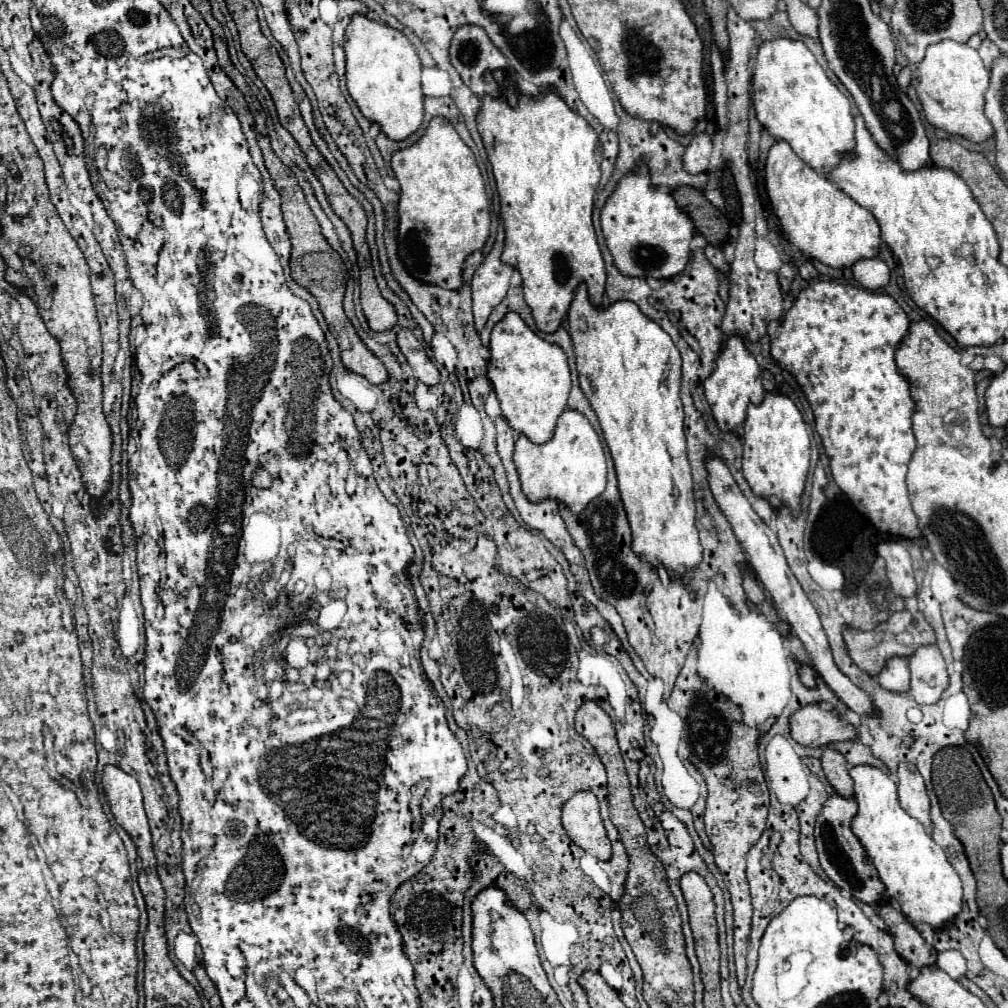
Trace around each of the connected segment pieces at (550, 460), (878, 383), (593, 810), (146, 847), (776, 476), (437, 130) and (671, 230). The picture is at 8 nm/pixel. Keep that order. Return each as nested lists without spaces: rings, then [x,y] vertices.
[[[564,409],[558,417],[556,433],[550,441],[536,445],[526,435],[520,435],[514,451],[514,465],[520,475],[522,491],[534,503],[542,499],[556,499],[580,513],[606,487],[606,457],[602,443],[590,421],[574,409]]]
[[[818,281],[800,291],[792,309],[786,313],[784,323],[768,323],[768,335],[772,339],[770,349],[774,361],[784,365],[796,377],[808,397],[816,417],[816,431],[822,437],[836,485],[876,529],[914,539],[920,537],[920,527],[906,489],[906,469],[916,449],[912,433],[914,401],[910,395],[910,383],[898,373],[894,361],[896,349],[908,337],[908,327],[910,319],[890,295],[842,283]]]
[[[578,791],[564,805],[562,823],[568,831],[568,837],[586,853],[600,861],[608,861],[612,857],[612,843],[602,825],[600,805],[594,793]]]
[[[106,765],[104,773],[102,773],[102,787],[106,791],[106,797],[108,797],[108,803],[110,803],[110,811],[114,815],[114,819],[118,821],[118,825],[132,837],[136,849],[138,849],[138,855],[144,863],[144,869],[154,869],[156,867],[156,857],[154,857],[154,851],[152,851],[152,837],[150,837],[150,827],[148,827],[148,817],[144,813],[144,805],[142,805],[142,793],[140,793],[140,785],[138,781],[124,773],[120,767],[116,765]]]
[[[766,393],[760,405],[748,405],[744,421],[742,473],[760,497],[778,497],[794,515],[800,511],[800,495],[810,467],[810,437],[796,403],[782,393]]]
[[[434,117],[418,143],[394,151],[392,171],[400,181],[400,229],[398,229],[398,255],[408,271],[426,283],[434,283],[446,289],[462,287],[462,263],[464,259],[482,249],[490,233],[490,203],[484,191],[484,179],[476,165],[472,149],[458,137],[452,123],[444,117]]]
[[[638,161],[636,169],[618,181],[614,193],[608,197],[602,209],[600,225],[614,263],[626,277],[670,279],[688,263],[694,223],[676,205],[672,193],[660,191],[656,185],[652,185],[644,161]]]

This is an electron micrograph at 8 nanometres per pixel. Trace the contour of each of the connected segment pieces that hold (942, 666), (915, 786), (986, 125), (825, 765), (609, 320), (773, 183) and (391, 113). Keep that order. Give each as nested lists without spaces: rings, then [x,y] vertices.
[[[924,645],[908,659],[912,685],[910,693],[916,703],[936,703],[948,687],[946,663],[936,645]]]
[[[900,763],[898,767],[898,797],[908,815],[930,827],[930,797],[926,793],[922,775],[912,763]]]
[[[940,41],[926,49],[924,61],[912,73],[912,85],[924,107],[926,121],[946,133],[980,143],[994,135],[992,123],[984,115],[984,93],[990,71],[984,67],[976,49],[958,41]]]
[[[824,749],[820,761],[822,761],[822,769],[824,769],[832,789],[836,793],[840,793],[842,797],[854,797],[852,777],[848,775],[848,763],[846,763],[844,755],[840,755],[838,751],[832,751],[832,749]]]
[[[584,283],[578,285],[568,309],[568,333],[574,343],[580,387],[598,415],[616,465],[618,489],[634,537],[632,549],[654,567],[660,561],[674,577],[680,577],[702,561],[702,547],[694,527],[696,507],[682,427],[684,413],[680,401],[680,353],[672,337],[658,323],[646,317],[636,303],[620,299],[608,307],[594,307],[588,299],[588,289]]]
[[[776,141],[770,147],[764,165],[764,183],[782,231],[802,253],[836,269],[852,267],[858,259],[878,255],[880,225],[876,217],[852,201],[828,177],[806,165],[786,141]]]
[[[356,13],[346,27],[346,77],[348,91],[364,117],[380,123],[392,141],[402,141],[422,125],[424,93],[420,89],[420,57],[408,37],[382,21]]]

